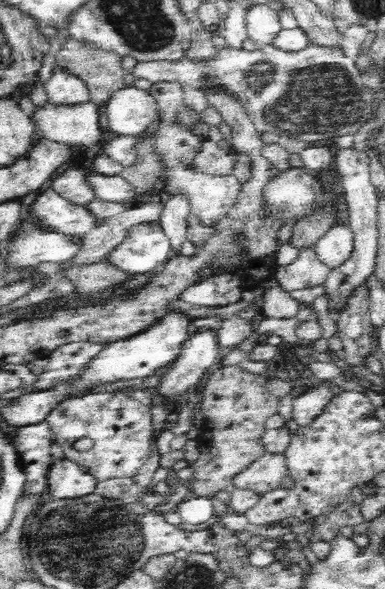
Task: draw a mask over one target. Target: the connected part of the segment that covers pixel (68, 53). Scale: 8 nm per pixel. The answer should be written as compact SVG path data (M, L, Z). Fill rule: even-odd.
M73 38L66 40L65 44L56 47L56 62L64 72L71 76L79 78L88 89L90 102L97 107L106 106L115 92L123 90L125 87L123 76L126 75L122 68L121 58L113 52L102 52L92 48L83 41L77 41Z

